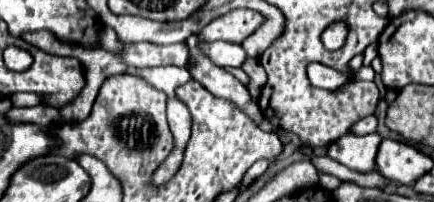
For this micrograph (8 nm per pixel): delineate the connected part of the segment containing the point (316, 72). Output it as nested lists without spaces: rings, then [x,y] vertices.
[[[316,62],[308,66],[308,74],[310,74],[312,86],[324,88],[324,90],[338,90],[350,78],[350,74],[340,73],[324,64],[316,64]]]

